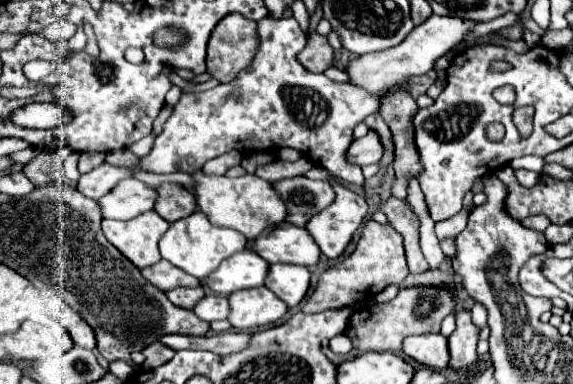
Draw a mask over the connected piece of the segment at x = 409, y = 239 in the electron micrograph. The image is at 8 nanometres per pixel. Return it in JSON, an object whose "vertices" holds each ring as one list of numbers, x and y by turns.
{"vertices":[[390,197,382,205,382,211,388,215,390,225,404,237,404,249,406,249,410,273,426,271,428,269,428,261,424,259,424,255,420,251,420,233,418,233,420,219,412,211,412,205,408,203,408,199]]}

